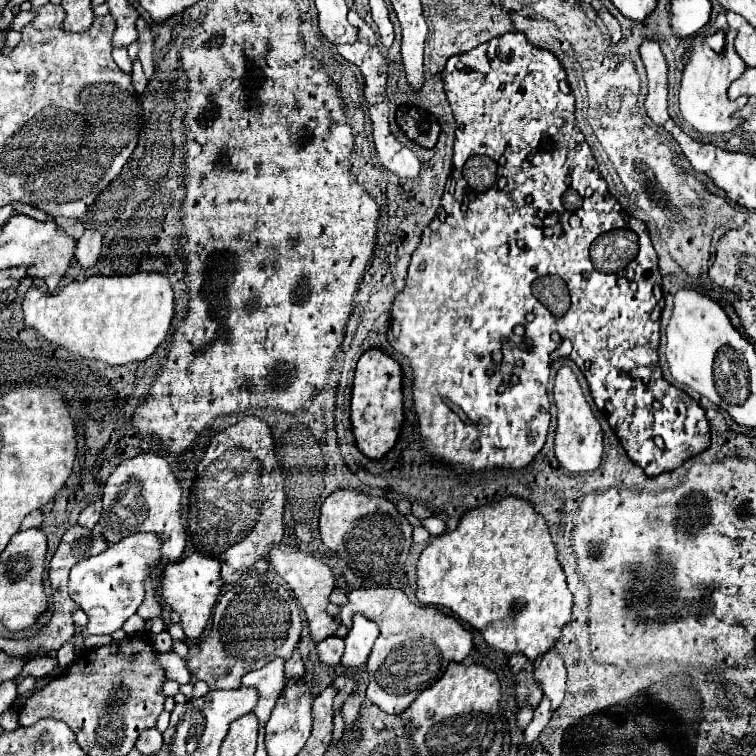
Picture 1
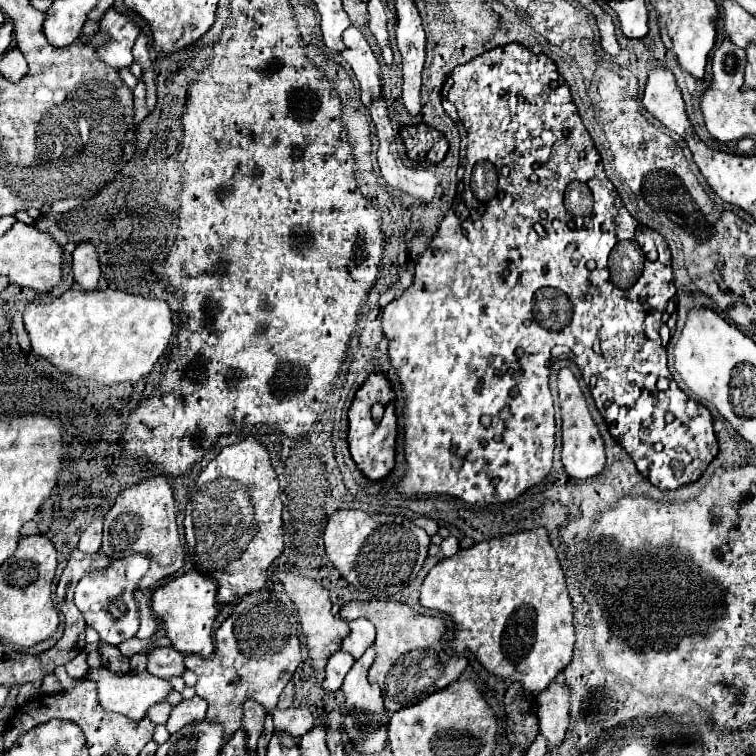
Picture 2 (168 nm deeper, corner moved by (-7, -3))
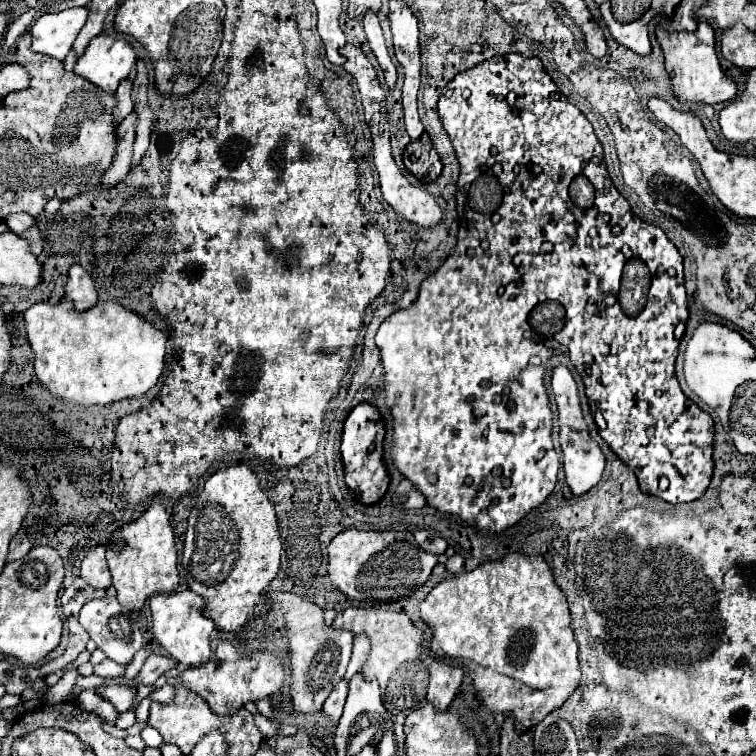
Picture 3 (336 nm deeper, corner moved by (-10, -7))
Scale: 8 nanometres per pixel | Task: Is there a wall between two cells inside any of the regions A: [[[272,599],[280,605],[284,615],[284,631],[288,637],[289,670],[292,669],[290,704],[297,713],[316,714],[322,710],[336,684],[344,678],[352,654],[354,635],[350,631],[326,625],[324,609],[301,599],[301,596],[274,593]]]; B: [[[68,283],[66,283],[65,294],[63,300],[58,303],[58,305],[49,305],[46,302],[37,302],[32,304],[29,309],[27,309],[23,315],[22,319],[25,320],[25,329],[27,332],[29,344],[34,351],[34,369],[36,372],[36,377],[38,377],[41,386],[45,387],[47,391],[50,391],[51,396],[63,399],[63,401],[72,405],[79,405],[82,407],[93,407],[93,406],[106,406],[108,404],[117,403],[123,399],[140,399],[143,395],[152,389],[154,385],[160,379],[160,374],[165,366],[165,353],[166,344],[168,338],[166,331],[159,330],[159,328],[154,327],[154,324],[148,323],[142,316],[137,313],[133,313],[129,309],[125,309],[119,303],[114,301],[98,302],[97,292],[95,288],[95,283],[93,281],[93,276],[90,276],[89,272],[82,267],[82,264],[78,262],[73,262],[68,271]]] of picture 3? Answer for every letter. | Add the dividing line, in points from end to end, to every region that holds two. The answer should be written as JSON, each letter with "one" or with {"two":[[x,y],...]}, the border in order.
{"A":"one","B":{"two":[[64,299],[68,300],[79,311],[89,308],[97,301]]}}

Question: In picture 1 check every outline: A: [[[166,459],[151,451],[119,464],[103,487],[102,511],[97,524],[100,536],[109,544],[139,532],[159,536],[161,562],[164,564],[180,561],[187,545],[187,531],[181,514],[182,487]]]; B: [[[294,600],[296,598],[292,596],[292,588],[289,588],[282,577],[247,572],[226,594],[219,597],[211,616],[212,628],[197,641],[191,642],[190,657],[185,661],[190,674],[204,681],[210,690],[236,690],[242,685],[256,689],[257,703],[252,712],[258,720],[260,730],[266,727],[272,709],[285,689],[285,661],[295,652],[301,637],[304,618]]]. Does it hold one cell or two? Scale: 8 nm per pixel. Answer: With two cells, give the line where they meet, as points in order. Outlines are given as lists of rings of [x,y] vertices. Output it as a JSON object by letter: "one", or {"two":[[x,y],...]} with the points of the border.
{"A":"one","B":{"two":[[285,660],[278,656],[259,668],[249,670],[240,679],[242,684]]}}

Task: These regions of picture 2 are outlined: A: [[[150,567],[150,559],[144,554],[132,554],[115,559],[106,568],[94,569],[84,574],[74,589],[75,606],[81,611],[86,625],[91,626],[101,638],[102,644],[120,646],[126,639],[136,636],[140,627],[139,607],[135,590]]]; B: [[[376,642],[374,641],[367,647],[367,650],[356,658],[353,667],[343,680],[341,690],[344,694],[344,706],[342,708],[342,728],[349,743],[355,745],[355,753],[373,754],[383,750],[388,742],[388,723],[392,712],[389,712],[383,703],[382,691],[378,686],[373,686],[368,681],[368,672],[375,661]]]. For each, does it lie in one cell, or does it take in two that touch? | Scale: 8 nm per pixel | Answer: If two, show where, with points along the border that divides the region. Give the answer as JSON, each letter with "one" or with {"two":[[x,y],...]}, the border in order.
{"A":"one","B":"one"}

